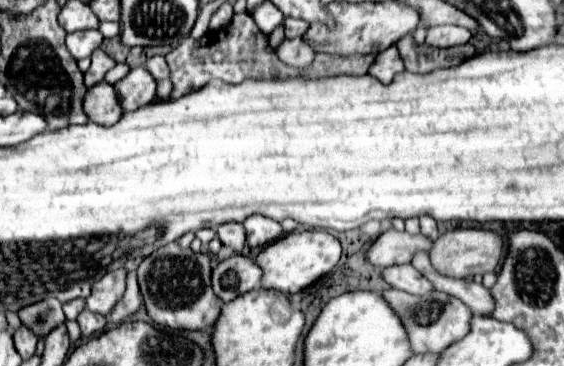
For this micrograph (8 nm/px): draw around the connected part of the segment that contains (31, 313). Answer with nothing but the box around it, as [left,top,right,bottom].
[18,298,66,336]

